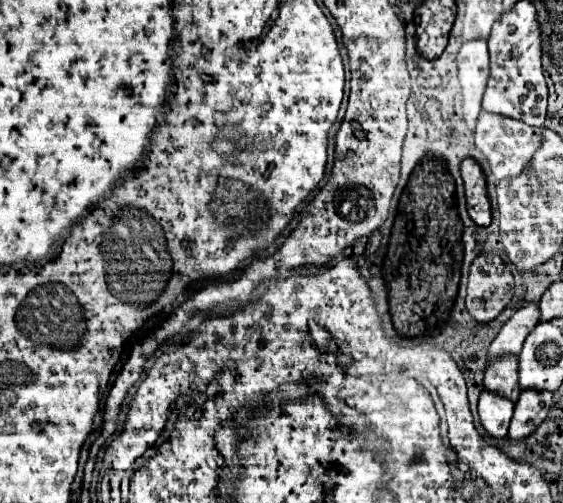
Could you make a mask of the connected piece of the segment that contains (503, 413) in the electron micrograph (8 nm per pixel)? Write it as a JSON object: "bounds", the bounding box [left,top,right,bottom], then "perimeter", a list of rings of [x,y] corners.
{"bounds":[479,390,513,438],"perimeter":[[[483,390],[479,398],[479,418],[483,428],[493,438],[505,438],[509,430],[509,420],[513,416],[513,402],[495,392]]]}

